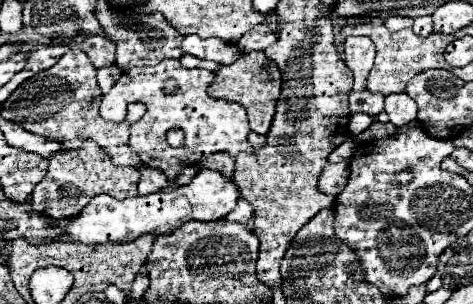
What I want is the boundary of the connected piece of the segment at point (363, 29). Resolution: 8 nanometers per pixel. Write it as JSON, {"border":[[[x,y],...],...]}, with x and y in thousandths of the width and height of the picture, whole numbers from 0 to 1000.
{"border":[[[784,59],[759,79],[734,79],[721,92],[721,112],[742,112],[742,118],[776,118],[789,132],[797,158],[793,211],[776,250],[776,296],[780,303],[801,303],[801,309],[831,309],[831,303],[852,303],[856,276],[865,270],[869,250],[903,230],[903,224],[949,224],[953,217],[941,204],[937,171],[941,145],[962,132],[966,118],[937,118],[937,112],[907,112],[907,118],[882,118],[869,92],[844,99],[844,105],[822,105],[810,79],[801,79],[801,59]]]}

